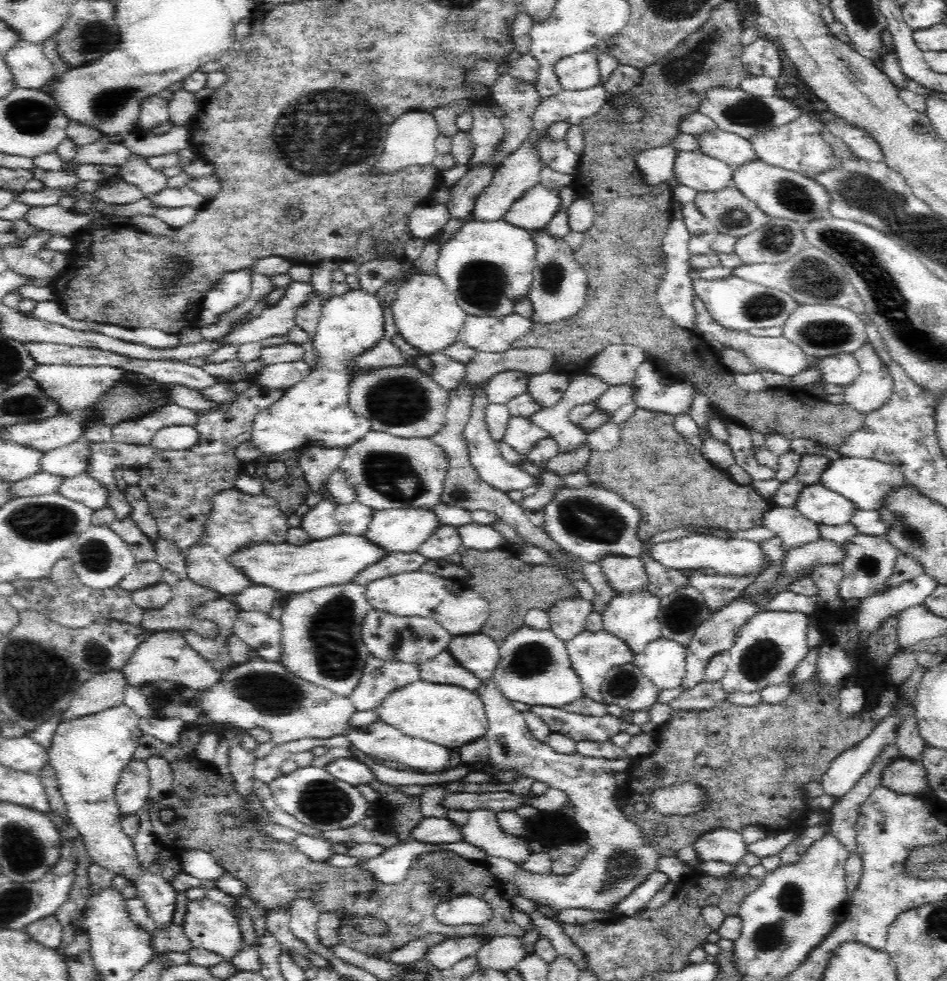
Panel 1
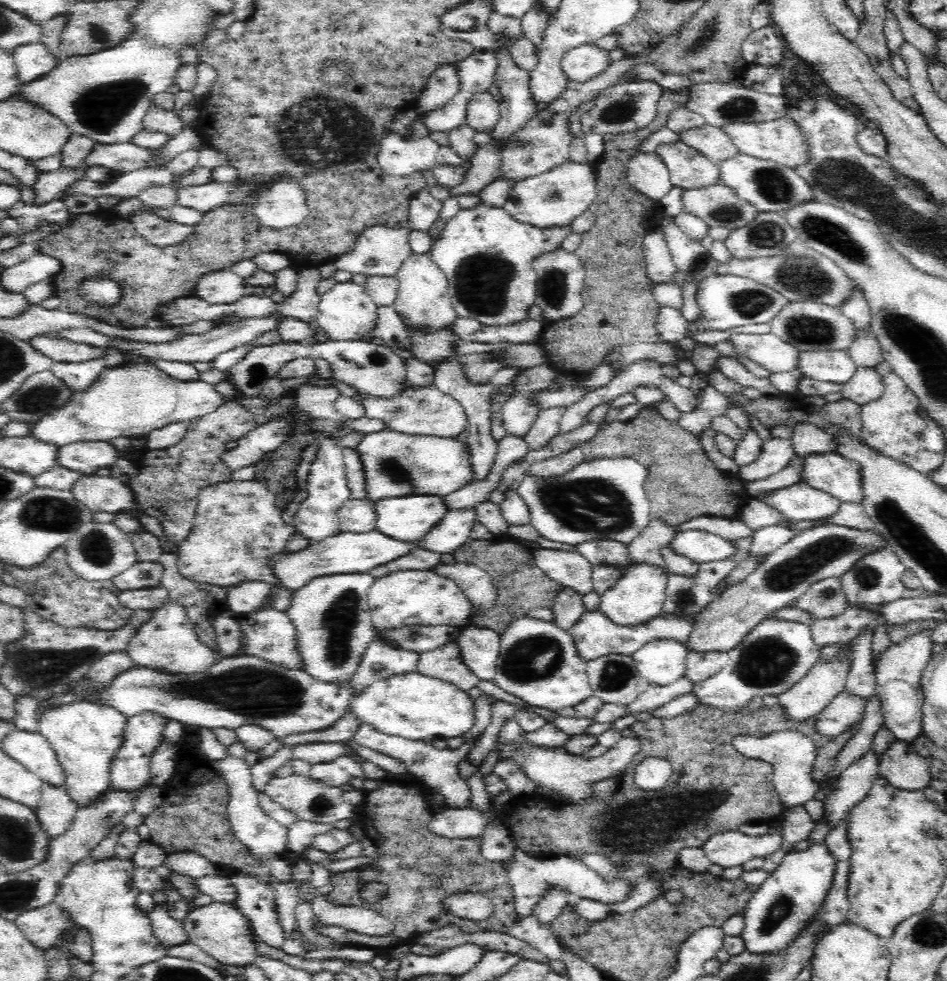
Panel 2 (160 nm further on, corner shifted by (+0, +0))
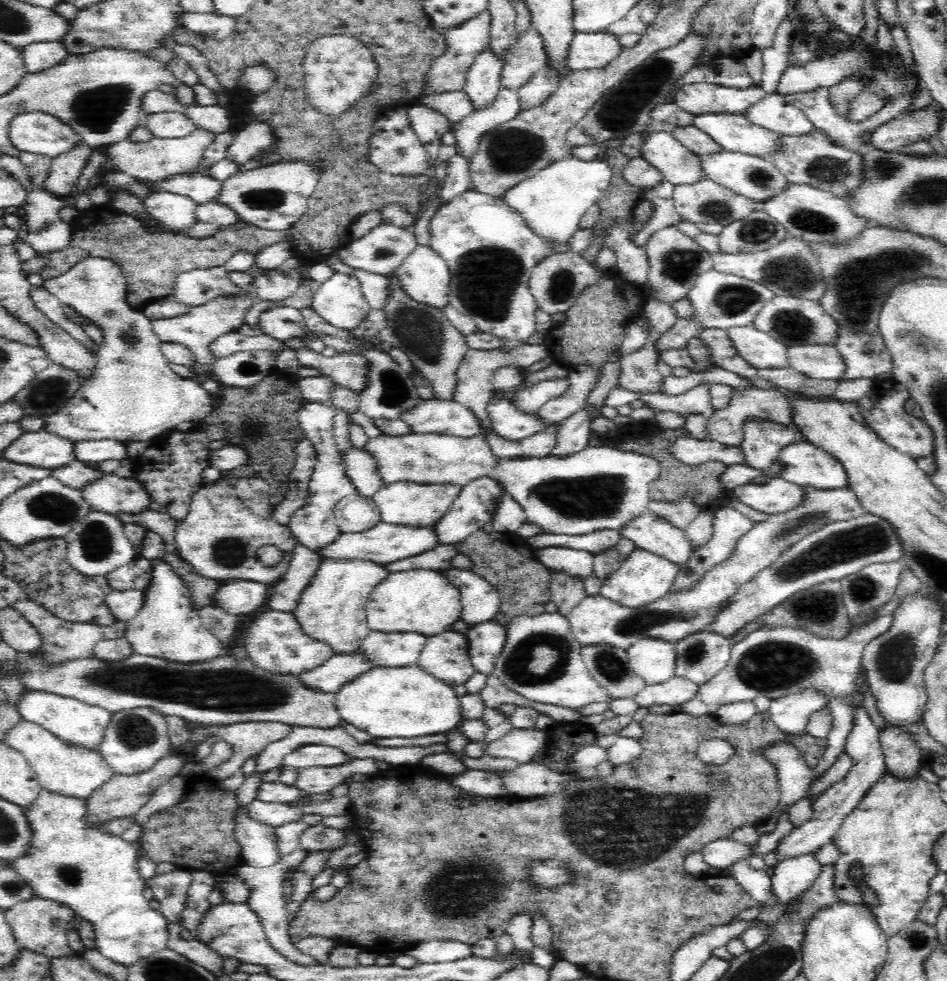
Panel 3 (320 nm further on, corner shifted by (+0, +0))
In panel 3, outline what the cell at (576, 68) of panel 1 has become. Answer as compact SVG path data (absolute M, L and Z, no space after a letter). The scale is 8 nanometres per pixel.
M607 32L575 33L567 46L565 66L570 72L604 68L621 49L618 39Z

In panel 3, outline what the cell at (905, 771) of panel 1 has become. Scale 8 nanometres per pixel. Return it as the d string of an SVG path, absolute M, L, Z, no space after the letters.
M897 726L888 727L879 734L887 772L899 780L917 778L922 770L920 748L908 732Z

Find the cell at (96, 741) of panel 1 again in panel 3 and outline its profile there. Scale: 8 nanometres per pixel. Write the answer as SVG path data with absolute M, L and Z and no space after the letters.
M31 690L19 706L18 711L23 720L37 724L50 735L58 738L58 741L66 743L68 747L76 747L80 751L90 751L90 753L100 750L109 730L108 724L113 721L113 714L100 706L58 697L58 695L40 692L40 690Z

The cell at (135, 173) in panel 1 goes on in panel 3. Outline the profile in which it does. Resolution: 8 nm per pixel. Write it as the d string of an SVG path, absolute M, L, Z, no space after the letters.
M165 191L148 193L143 199L143 204L146 211L158 218L164 227L177 232L198 222L194 217L194 210L198 208L198 204L185 195Z

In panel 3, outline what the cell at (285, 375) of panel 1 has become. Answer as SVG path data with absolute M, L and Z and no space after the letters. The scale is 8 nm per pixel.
M308 348L297 352L302 368L317 368L322 375L332 375L339 386L358 391L365 385L367 362L359 354L325 356Z

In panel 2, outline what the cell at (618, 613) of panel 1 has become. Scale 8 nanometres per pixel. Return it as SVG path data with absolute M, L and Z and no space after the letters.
M633 563L632 568L626 570L620 580L601 597L599 611L618 626L639 626L650 622L663 611L667 576L659 568Z

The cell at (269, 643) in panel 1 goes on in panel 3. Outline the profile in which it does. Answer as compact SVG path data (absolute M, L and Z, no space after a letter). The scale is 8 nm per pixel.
M272 610L262 612L249 623L243 643L247 656L262 670L273 674L304 675L322 666L333 654L325 642L318 642L303 633L294 613Z

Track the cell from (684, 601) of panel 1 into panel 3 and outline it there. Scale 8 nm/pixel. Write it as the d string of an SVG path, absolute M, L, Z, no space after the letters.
M727 505L717 506L713 518L714 534L712 534L712 540L710 540L706 546L692 550L690 560L688 560L685 565L680 566L681 570L672 583L671 592L688 592L688 590L696 588L698 582L700 582L712 568L720 566L722 562L726 562L728 558L732 558L732 554L734 554L736 548L738 548L740 538L746 536L746 534L754 528L754 524L754 521L734 508Z

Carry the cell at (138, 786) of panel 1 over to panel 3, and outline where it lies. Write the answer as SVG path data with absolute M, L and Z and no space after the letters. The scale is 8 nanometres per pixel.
M138 708L126 712L114 713L113 721L108 724L109 730L105 742L101 745L100 754L111 774L130 776L148 772L158 760L166 757L171 751L170 734L165 717L150 708Z

